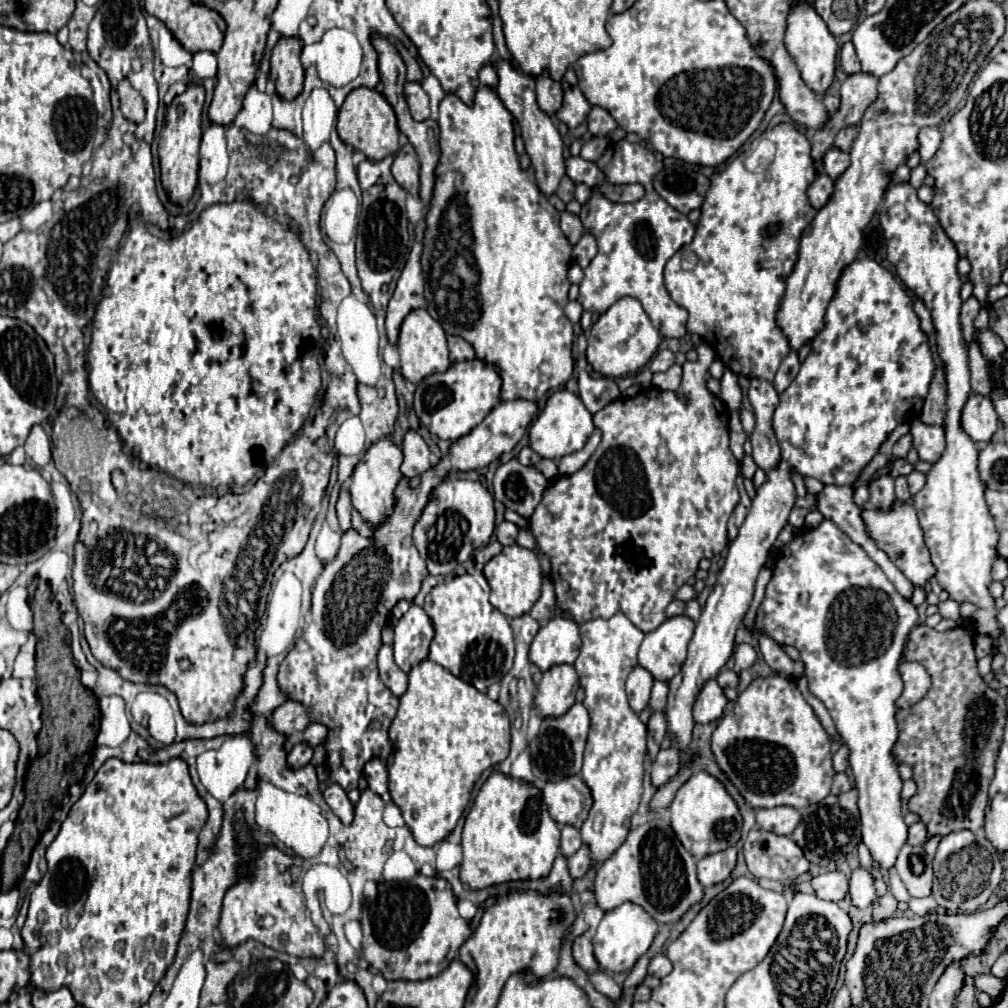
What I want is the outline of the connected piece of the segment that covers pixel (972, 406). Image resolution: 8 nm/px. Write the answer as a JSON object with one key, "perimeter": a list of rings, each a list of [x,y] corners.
{"perimeter":[[[981,394],[969,396],[961,412],[961,428],[971,436],[973,442],[989,442],[999,430],[999,414],[995,412],[993,402]]]}

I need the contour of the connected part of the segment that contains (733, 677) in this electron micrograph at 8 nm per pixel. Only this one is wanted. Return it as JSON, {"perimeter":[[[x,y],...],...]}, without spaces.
{"perimeter":[[[723,670],[723,672],[719,672],[719,676],[717,676],[717,684],[719,684],[721,688],[737,688],[739,676],[737,676],[733,670]]]}

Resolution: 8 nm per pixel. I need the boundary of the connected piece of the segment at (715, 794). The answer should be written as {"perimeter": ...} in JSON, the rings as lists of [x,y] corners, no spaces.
{"perimeter":[[[695,772],[677,792],[671,804],[671,828],[675,830],[679,842],[701,860],[709,854],[721,852],[729,846],[735,846],[741,838],[741,814],[733,798],[725,792],[721,782],[717,782],[707,772]]]}

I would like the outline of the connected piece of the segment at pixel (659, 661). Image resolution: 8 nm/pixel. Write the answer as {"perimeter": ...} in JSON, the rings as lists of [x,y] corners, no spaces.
{"perimeter":[[[687,616],[665,620],[657,630],[647,632],[639,648],[639,666],[655,680],[671,680],[683,666],[695,622]]]}

